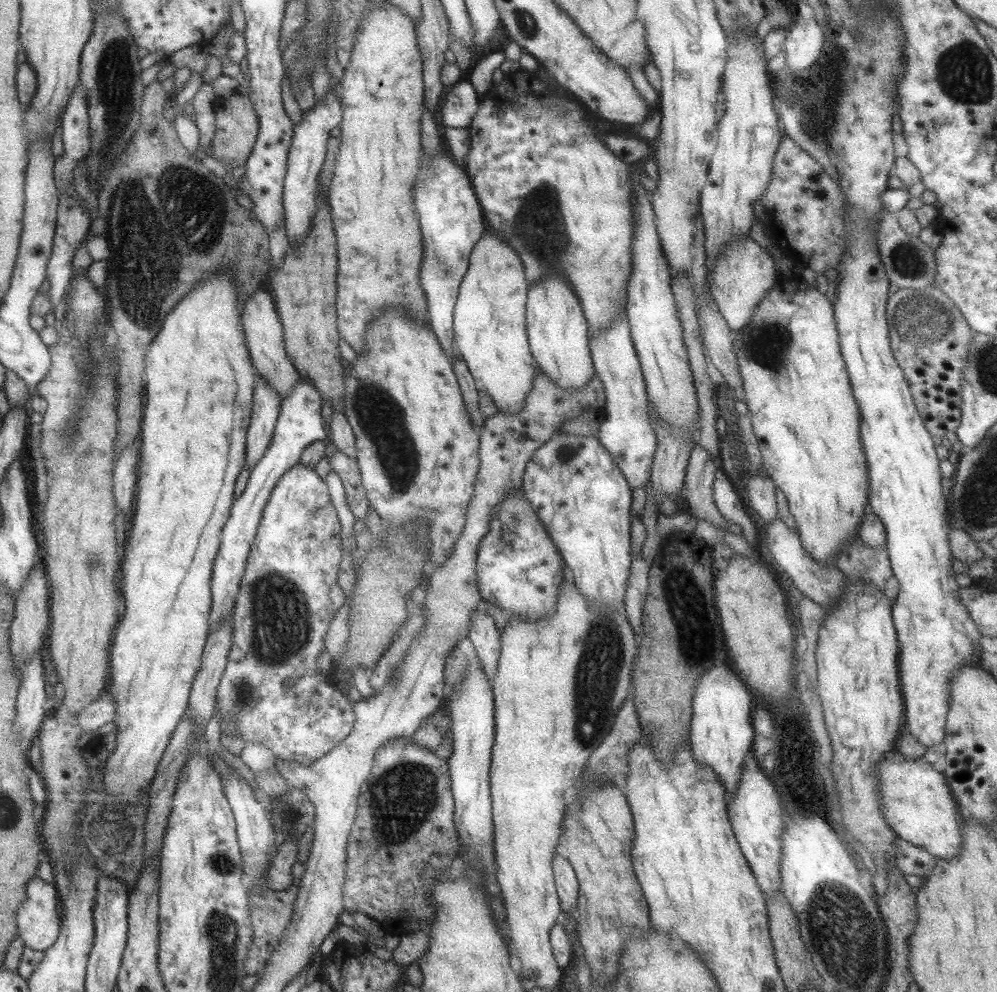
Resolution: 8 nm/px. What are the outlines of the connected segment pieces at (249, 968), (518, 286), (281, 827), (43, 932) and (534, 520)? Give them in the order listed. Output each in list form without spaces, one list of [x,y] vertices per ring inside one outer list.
[[[247,885],[247,910],[249,910],[249,924],[252,926],[252,937],[245,955],[245,972],[247,975],[255,975],[259,972],[269,959],[273,950],[277,949],[279,939],[284,935],[285,929],[293,915],[293,902],[297,893],[297,885],[287,887],[285,890],[273,891],[261,887]]]
[[[486,222],[484,224],[481,238],[469,255],[469,264],[458,288],[452,318],[453,340],[462,361],[467,364],[468,373],[475,382],[481,382],[481,388],[495,404],[497,413],[513,415],[525,403],[536,373],[526,335],[525,303],[528,284],[517,253],[511,250],[505,240],[494,234],[494,230]]]
[[[288,788],[279,798],[269,798],[271,811],[267,812],[267,818],[277,832],[278,841],[299,838],[315,816],[313,803],[305,794]]]
[[[37,875],[26,883],[25,901],[17,910],[16,929],[25,946],[45,952],[57,940],[61,909],[54,882],[47,883]]]
[[[522,488],[509,493],[492,508],[488,529],[476,550],[474,575],[480,598],[516,618],[534,620],[553,612],[566,570]]]

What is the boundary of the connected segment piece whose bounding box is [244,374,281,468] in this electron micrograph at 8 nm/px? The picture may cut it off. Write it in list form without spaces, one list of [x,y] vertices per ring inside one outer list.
[[[256,374],[253,385],[253,404],[245,440],[245,464],[253,468],[271,443],[279,417],[281,399],[272,386]]]

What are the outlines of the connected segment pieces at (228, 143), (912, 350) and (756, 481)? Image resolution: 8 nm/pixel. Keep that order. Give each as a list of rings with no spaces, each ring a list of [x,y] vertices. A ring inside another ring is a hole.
[[[233,92],[228,98],[214,97],[214,138],[212,142],[215,148],[215,155],[222,164],[228,166],[239,166],[244,164],[254,145],[257,133],[258,122],[257,115],[253,110],[253,105],[248,99],[248,95],[241,95],[239,92]]]
[[[929,285],[923,289],[916,288],[900,288],[896,292],[889,294],[886,309],[885,318],[888,326],[888,337],[890,342],[890,349],[893,358],[899,365],[899,368],[903,371],[905,380],[908,382],[908,389],[911,395],[911,399],[914,401],[917,413],[923,422],[924,428],[932,438],[942,438],[949,432],[956,432],[957,426],[959,425],[960,404],[961,404],[961,379],[962,370],[966,367],[966,358],[968,357],[969,345],[972,339],[972,332],[967,324],[967,321],[962,317],[959,309],[954,305],[954,302],[950,298],[941,292],[941,289],[934,285]]]
[[[755,474],[747,477],[747,500],[765,523],[773,522],[778,511],[775,498],[775,483],[767,476]]]

